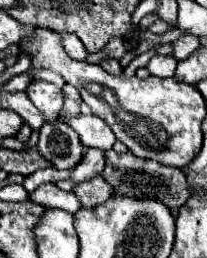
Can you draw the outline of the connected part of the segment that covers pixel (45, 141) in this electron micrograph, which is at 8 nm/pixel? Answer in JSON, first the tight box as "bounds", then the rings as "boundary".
{"bounds":[36,120,86,170],"boundary":[[[56,120],[56,124],[42,126],[36,148],[58,170],[72,170],[86,150],[76,132],[60,120]]]}

